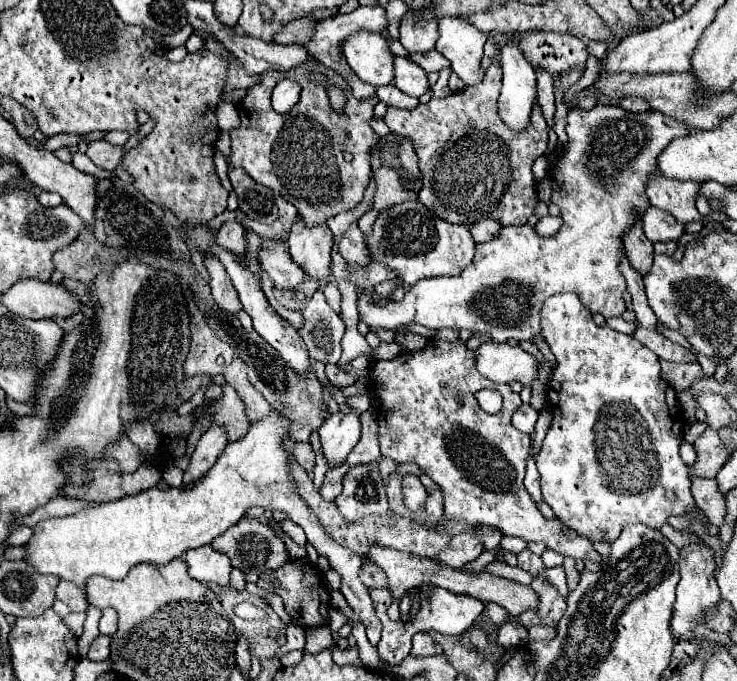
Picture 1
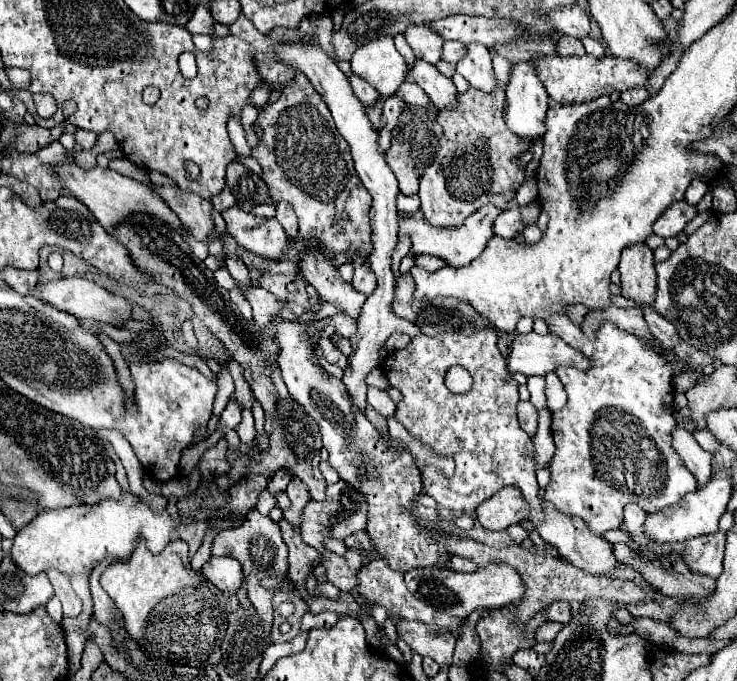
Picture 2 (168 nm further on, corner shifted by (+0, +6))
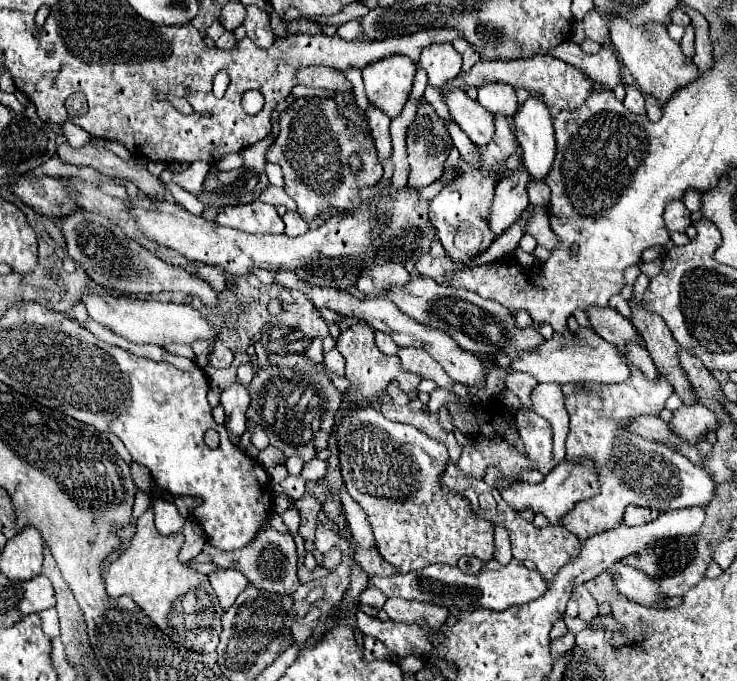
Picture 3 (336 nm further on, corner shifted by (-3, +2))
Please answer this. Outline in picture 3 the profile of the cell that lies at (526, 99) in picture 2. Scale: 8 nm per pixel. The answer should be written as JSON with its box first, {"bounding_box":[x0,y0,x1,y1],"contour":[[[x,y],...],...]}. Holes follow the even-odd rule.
{"bounding_box":[512,95,556,179],"contour":[[[530,95],[518,105],[518,111],[512,115],[512,123],[516,127],[518,145],[522,147],[524,169],[530,177],[544,179],[556,155],[550,107],[538,99],[538,95]]]}

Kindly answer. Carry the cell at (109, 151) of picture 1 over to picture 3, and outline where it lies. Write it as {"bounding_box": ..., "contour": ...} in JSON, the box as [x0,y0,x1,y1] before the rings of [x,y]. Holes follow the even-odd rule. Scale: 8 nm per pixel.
{"bounding_box":[62,121,90,149],"contour":[[[70,121],[62,125],[62,131],[64,131],[64,135],[68,137],[68,143],[70,143],[74,149],[80,149],[82,145],[90,143],[90,135],[88,135],[86,131],[82,131],[82,127],[72,125]]]}

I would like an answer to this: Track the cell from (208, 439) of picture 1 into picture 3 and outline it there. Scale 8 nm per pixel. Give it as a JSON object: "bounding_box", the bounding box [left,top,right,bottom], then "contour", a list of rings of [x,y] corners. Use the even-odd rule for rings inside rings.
{"bounding_box":[222,383,250,437],"contour":[[[240,383],[230,385],[226,391],[222,391],[222,407],[226,411],[226,429],[228,433],[234,433],[238,437],[246,431],[246,409],[250,405],[248,389]]]}

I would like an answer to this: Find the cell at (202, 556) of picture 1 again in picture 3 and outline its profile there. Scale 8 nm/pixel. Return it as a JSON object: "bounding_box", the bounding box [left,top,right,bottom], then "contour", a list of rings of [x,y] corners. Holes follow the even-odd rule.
{"bounding_box":[208,567,248,611],"contour":[[[218,567],[216,571],[212,571],[208,575],[208,579],[210,579],[210,585],[216,591],[218,601],[220,601],[224,611],[230,609],[234,605],[236,597],[248,587],[246,577],[240,571],[236,571],[236,569],[222,569],[222,567]]]}

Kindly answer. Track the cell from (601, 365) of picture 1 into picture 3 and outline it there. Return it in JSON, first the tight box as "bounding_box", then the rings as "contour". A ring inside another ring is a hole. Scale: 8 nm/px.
{"bounding_box":[562,355,714,541],"contour":[[[626,355],[624,361],[626,365],[630,365],[632,371],[626,383],[578,383],[582,391],[576,391],[564,399],[566,411],[570,415],[566,459],[572,463],[592,461],[600,483],[600,493],[596,497],[580,501],[570,513],[562,517],[562,527],[582,541],[594,533],[612,529],[622,523],[624,507],[628,505],[672,511],[690,505],[706,505],[714,497],[714,481],[702,467],[696,467],[674,449],[638,437],[636,433],[630,433],[630,429],[626,429],[626,425],[630,425],[630,419],[634,417],[660,415],[666,399],[672,395],[674,389],[670,381],[666,381],[666,377],[658,375],[658,379],[650,381]]]}

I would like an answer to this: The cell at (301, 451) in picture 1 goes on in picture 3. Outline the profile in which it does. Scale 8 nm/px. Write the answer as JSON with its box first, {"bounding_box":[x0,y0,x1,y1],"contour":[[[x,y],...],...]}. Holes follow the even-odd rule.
{"bounding_box":[248,365,342,463],"contour":[[[276,365],[268,369],[258,369],[250,387],[250,407],[248,407],[248,419],[256,421],[264,427],[270,439],[270,447],[276,447],[282,451],[284,459],[288,457],[302,457],[304,463],[312,461],[318,451],[328,447],[328,439],[334,429],[334,413],[338,411],[338,405],[342,401],[342,393],[330,383],[328,377],[316,375],[316,373],[304,373],[304,371],[292,371],[292,369],[278,369]]]}

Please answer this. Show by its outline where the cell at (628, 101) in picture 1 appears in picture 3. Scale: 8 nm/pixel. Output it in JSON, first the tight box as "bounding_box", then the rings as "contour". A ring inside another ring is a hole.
{"bounding_box":[624,85,644,115],"contour":[[[626,85],[626,99],[624,99],[624,107],[632,113],[640,113],[644,115],[644,93],[640,89],[636,89],[634,85]]]}

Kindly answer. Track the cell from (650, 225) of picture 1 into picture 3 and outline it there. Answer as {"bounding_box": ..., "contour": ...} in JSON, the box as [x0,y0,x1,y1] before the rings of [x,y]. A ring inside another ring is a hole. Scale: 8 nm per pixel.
{"bounding_box":[664,201,692,233],"contour":[[[670,201],[666,211],[664,211],[664,221],[666,221],[666,229],[670,233],[684,233],[686,227],[692,223],[690,221],[690,211],[684,207],[682,201]]]}

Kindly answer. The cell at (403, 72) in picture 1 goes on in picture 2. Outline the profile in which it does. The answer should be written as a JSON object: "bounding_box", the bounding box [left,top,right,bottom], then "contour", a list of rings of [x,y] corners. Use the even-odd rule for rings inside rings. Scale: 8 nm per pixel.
{"bounding_box":[409,59,457,109],"contour":[[[417,59],[415,67],[409,71],[413,81],[427,91],[429,99],[437,109],[451,109],[457,103],[457,89],[449,77],[437,71],[437,67]]]}

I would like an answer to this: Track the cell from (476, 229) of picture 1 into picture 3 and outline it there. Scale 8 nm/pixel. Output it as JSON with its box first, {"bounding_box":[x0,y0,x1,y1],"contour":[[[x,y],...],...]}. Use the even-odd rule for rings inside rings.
{"bounding_box":[524,207,558,249],"contour":[[[534,207],[530,211],[530,217],[528,217],[526,227],[524,227],[524,233],[530,233],[538,241],[538,245],[544,245],[546,249],[554,249],[558,245],[558,239],[550,229],[548,213],[546,213],[544,207]]]}

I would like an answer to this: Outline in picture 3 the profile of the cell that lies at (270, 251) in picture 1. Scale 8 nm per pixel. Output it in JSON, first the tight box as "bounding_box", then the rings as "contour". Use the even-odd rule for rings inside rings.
{"bounding_box":[216,203,284,233],"contour":[[[250,203],[238,207],[224,207],[216,215],[216,223],[224,227],[234,227],[246,233],[284,233],[284,223],[278,217],[276,209],[266,203]]]}

